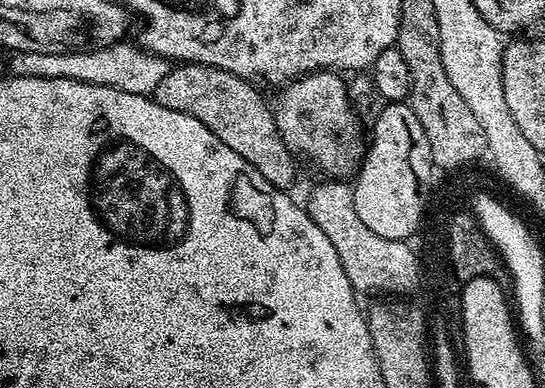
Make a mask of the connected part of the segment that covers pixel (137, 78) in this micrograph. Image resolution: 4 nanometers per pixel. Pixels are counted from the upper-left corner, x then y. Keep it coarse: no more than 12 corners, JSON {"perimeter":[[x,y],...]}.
{"perimeter":[[135,43],[23,53],[19,75],[151,96],[170,64]]}

